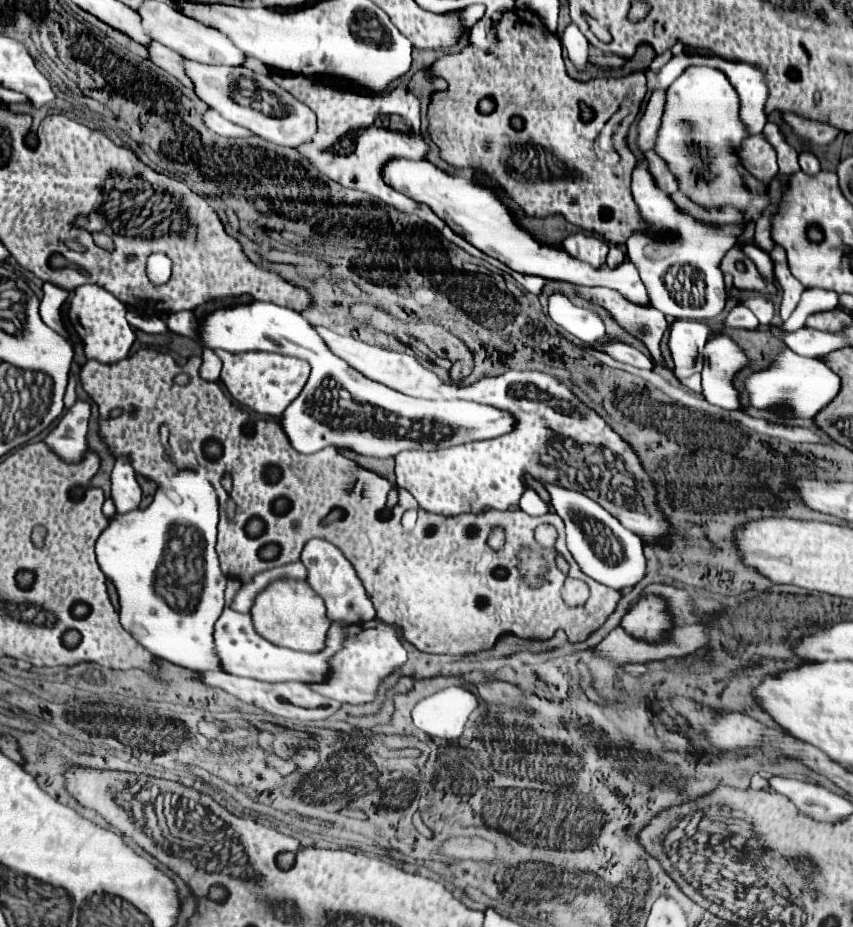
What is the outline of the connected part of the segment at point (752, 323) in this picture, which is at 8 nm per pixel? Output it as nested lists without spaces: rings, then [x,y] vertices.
[[[737,304],[737,306],[729,312],[725,324],[731,326],[731,328],[747,328],[747,330],[755,330],[755,328],[759,326],[759,320],[755,318],[755,314],[753,314],[747,306]]]

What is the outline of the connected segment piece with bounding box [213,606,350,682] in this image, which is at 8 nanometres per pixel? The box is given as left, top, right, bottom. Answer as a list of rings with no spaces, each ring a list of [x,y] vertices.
[[[225,606],[221,618],[215,624],[215,634],[213,634],[215,652],[219,656],[219,666],[229,674],[263,680],[263,682],[321,682],[325,678],[327,660],[341,648],[341,642],[346,637],[346,628],[349,625],[347,622],[333,622],[327,632],[325,648],[321,652],[309,654],[309,652],[297,652],[271,644],[269,640],[257,634],[257,630],[253,628],[251,614],[241,614]]]

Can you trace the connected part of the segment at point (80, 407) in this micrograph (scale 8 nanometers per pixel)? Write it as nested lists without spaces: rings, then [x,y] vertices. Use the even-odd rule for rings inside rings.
[[[77,400],[73,408],[65,412],[65,416],[57,422],[57,426],[47,434],[45,444],[63,460],[77,464],[85,458],[87,446],[87,422],[89,422],[91,406],[87,402]]]

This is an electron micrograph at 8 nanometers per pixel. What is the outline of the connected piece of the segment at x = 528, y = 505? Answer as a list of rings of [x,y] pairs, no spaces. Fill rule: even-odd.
[[[527,490],[519,502],[519,508],[531,516],[539,516],[539,496],[535,490]]]

